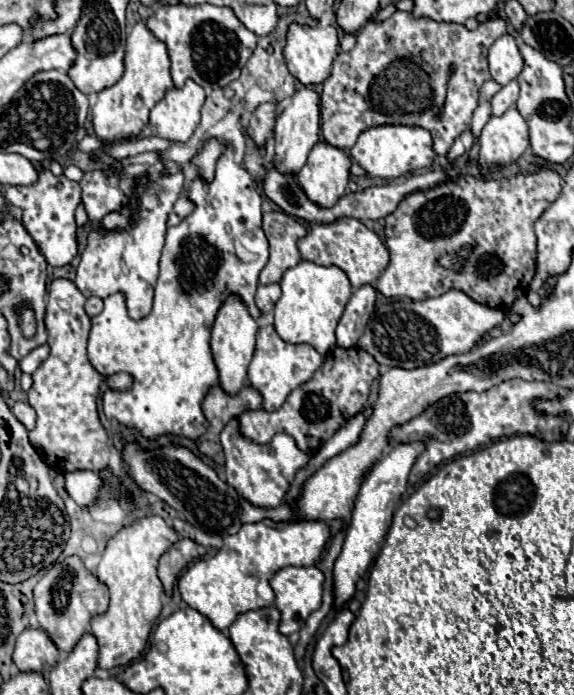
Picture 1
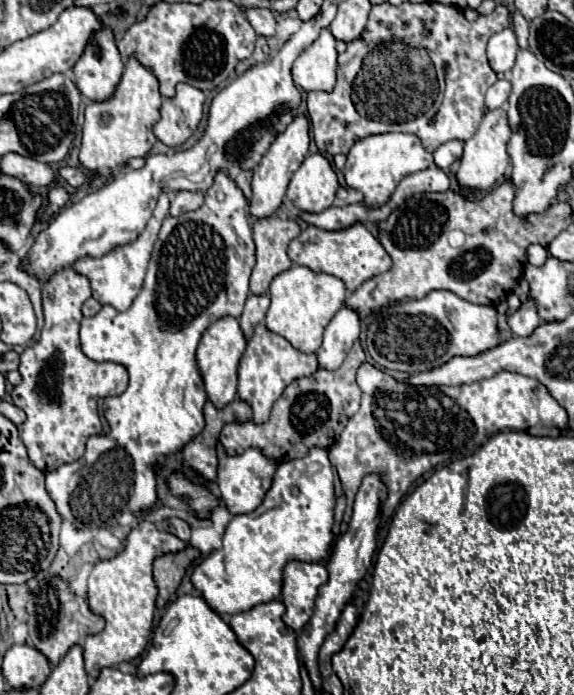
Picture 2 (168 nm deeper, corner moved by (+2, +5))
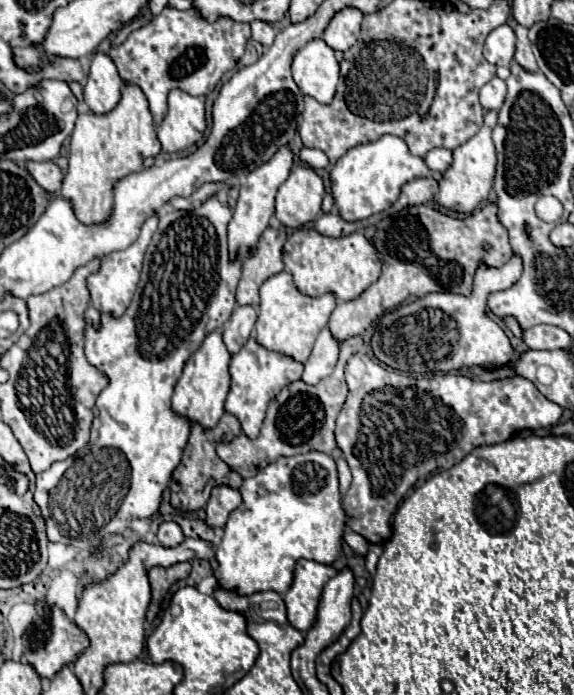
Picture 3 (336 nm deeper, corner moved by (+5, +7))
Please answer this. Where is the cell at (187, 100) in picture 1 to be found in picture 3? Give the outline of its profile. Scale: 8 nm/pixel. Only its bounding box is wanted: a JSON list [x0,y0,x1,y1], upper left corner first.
[156,89,206,153]

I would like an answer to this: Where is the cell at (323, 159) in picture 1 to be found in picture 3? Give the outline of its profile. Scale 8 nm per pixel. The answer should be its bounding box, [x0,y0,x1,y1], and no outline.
[276,165,324,227]

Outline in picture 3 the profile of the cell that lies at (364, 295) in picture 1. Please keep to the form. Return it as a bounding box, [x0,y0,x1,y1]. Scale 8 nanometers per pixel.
[302,329,340,385]

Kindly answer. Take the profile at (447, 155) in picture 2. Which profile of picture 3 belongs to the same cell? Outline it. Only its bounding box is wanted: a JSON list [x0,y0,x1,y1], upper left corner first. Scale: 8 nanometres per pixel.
[426,149,452,173]

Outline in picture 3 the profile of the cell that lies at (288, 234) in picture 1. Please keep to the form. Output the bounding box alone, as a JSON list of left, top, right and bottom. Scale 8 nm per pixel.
[236,227,286,307]

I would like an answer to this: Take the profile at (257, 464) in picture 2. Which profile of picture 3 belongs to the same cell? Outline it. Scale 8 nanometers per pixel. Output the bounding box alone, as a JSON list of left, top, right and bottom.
[206,487,242,527]

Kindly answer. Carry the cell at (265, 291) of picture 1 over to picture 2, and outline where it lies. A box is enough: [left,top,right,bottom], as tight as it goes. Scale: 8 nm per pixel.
[239,293,271,339]

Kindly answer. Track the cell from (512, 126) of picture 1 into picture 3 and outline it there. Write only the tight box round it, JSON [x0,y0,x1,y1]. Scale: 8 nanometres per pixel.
[436,111,496,213]

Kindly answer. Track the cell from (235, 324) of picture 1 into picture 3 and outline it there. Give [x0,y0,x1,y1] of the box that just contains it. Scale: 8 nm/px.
[172,331,230,429]

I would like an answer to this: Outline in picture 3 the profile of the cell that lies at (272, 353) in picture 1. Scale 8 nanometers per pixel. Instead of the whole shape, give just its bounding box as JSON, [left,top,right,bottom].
[224,337,304,439]

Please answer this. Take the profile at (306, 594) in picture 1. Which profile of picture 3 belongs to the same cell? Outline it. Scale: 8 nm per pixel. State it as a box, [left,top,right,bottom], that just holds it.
[284,559,338,633]

